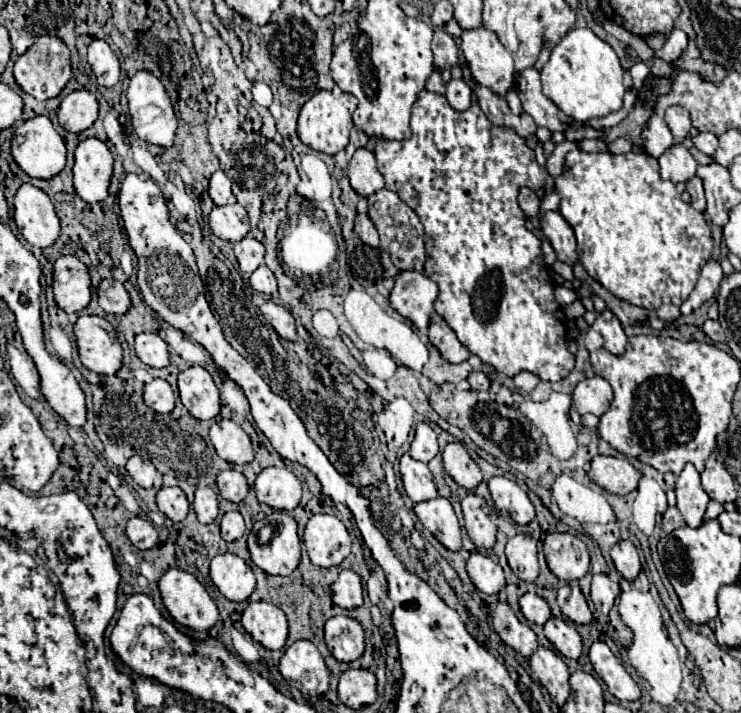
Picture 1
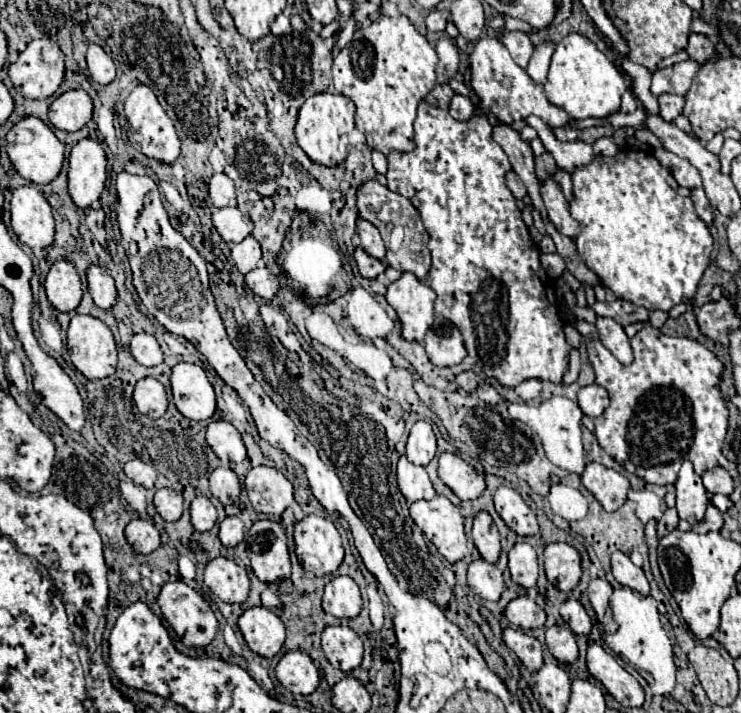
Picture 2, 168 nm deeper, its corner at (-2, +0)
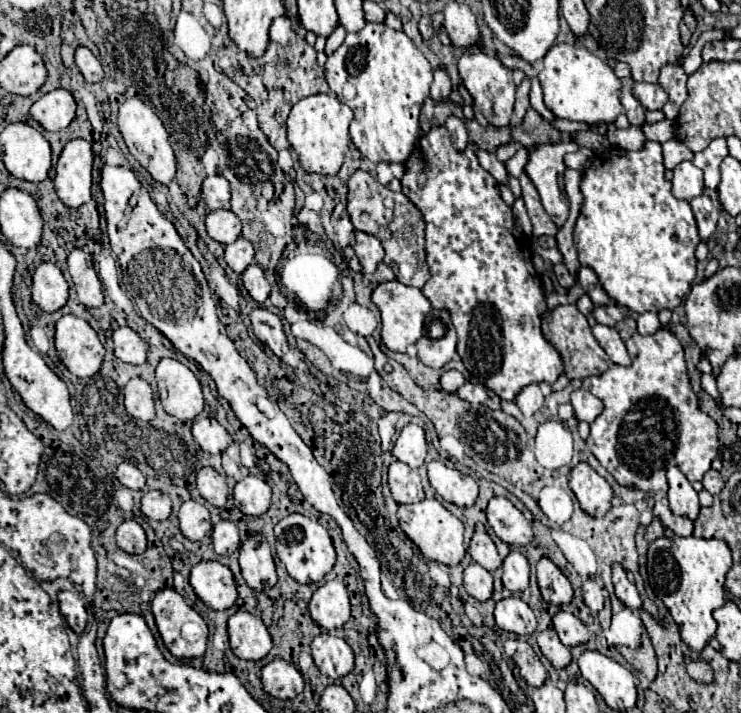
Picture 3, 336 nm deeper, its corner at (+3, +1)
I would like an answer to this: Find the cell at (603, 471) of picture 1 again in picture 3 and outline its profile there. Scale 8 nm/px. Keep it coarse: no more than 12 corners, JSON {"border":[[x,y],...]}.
{"border":[[586,462],[572,468],[570,488],[582,510],[602,518],[612,486]]}

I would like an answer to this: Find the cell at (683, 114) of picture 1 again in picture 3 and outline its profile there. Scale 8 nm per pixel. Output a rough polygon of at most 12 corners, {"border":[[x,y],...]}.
{"border":[[638,82],[634,94],[648,110],[662,110],[668,94],[660,84]]}

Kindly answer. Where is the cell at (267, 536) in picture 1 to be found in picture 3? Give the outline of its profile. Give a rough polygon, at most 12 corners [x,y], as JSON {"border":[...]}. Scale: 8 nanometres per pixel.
{"border":[[258,532],[240,546],[240,568],[254,590],[278,582],[268,538]]}

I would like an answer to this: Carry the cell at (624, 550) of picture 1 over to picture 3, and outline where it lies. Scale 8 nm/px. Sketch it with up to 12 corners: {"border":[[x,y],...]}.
{"border":[[618,562],[612,564],[616,596],[632,610],[642,608],[636,584]]}

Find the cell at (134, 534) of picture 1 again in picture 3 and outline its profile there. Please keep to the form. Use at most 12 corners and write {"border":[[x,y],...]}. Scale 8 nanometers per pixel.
{"border":[[136,520],[116,530],[118,546],[128,554],[146,550],[146,534]]}

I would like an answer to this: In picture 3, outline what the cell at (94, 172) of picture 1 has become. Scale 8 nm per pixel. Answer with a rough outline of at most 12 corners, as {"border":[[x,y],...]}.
{"border":[[70,140],[56,166],[68,208],[90,202],[94,152]]}

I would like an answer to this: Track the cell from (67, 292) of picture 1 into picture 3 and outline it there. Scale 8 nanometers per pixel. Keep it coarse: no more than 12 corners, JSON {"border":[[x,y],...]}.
{"border":[[40,264],[32,300],[44,312],[66,304],[68,282],[56,264]]}

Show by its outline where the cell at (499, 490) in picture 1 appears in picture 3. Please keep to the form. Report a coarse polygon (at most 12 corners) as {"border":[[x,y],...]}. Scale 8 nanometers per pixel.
{"border":[[504,496],[486,508],[496,536],[514,546],[532,540],[532,524]]}

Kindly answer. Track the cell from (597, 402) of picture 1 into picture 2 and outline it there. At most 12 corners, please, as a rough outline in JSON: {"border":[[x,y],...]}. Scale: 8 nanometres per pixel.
{"border":[[601,385],[579,389],[581,411],[595,419],[607,405],[609,395]]}

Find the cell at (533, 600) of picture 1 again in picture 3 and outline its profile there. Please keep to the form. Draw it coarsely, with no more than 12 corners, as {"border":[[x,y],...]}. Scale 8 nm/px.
{"border":[[516,596],[494,608],[498,628],[528,636],[536,630],[532,608]]}

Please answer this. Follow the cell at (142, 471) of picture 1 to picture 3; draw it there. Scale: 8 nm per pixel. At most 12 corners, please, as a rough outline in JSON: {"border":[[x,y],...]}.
{"border":[[122,462],[116,478],[130,490],[146,486],[140,470]]}

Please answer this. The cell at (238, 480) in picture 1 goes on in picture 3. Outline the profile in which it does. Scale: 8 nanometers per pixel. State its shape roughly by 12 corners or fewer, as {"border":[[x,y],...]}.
{"border":[[202,468],[196,478],[198,492],[212,506],[228,500],[226,478],[214,468]]}

